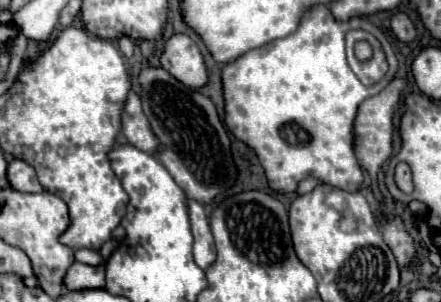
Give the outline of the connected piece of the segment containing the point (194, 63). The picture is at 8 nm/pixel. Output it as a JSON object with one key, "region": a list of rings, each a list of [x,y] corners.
{"region":[[[172,34],[164,42],[160,64],[188,88],[200,88],[208,82],[202,54],[186,34]]]}

